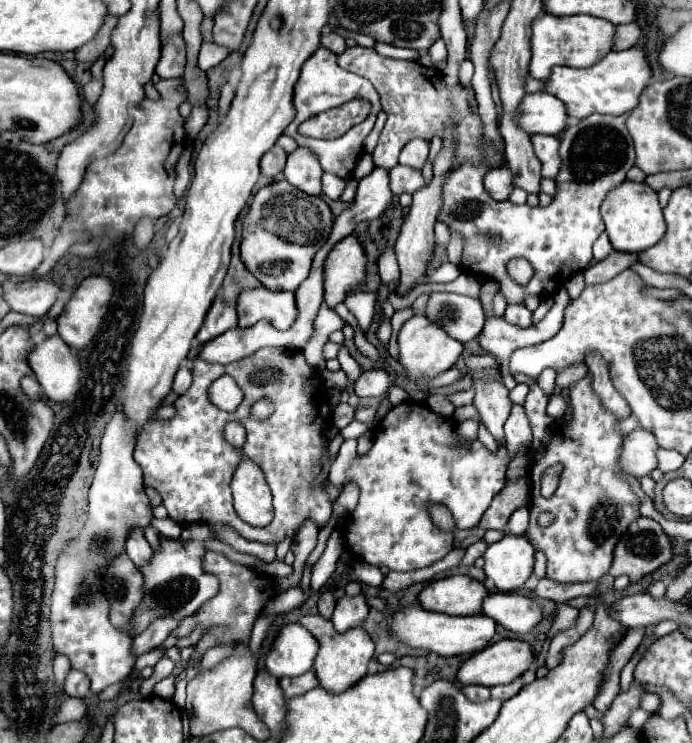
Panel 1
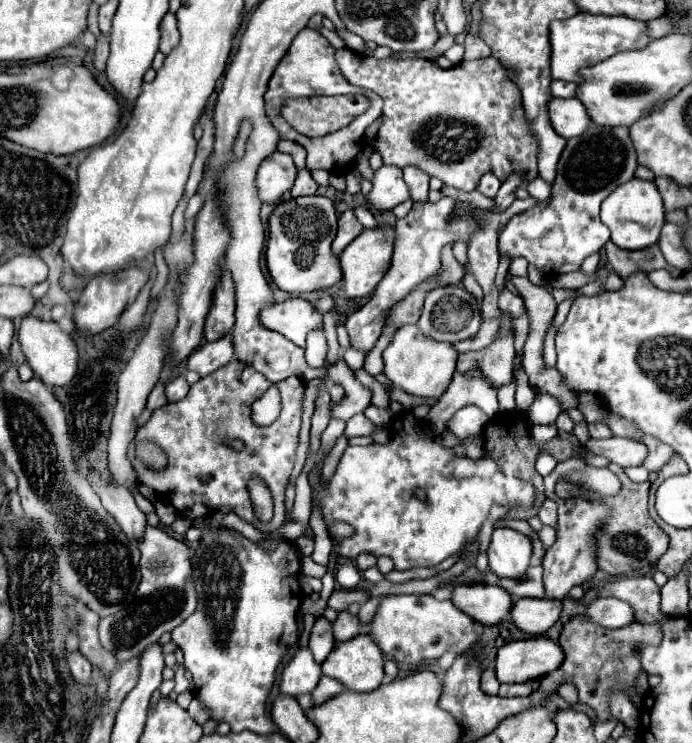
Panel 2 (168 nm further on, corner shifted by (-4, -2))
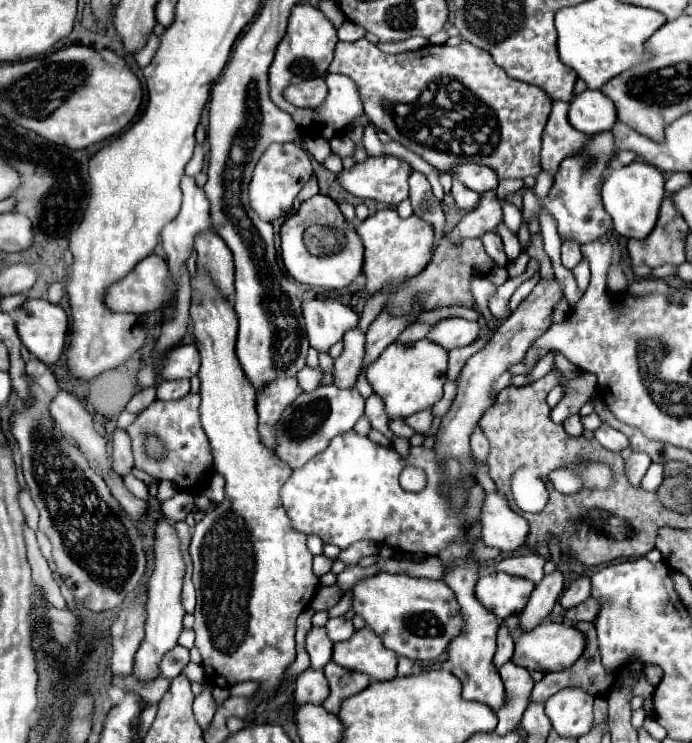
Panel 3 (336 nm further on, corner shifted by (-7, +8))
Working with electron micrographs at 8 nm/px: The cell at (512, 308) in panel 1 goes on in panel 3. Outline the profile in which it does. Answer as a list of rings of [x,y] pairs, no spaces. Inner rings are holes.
[[[492,230],[492,232],[488,232],[488,234],[482,234],[480,240],[484,242],[484,248],[486,248],[486,252],[492,256],[494,262],[498,262],[500,266],[506,266],[506,264],[508,264],[508,258],[506,258],[504,246],[502,246],[502,238],[498,236],[496,230]]]

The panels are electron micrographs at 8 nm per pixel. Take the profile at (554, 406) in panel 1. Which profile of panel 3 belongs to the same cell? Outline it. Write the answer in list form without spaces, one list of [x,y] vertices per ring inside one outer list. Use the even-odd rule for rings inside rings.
[[[578,414],[572,416],[572,418],[568,418],[568,420],[564,422],[564,428],[566,428],[566,432],[568,432],[570,436],[582,436],[582,432],[584,432],[584,426],[582,426]]]

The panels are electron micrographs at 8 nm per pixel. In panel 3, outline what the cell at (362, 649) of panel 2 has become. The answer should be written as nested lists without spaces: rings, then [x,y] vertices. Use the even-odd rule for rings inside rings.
[[[362,628],[350,640],[334,644],[334,662],[364,672],[372,680],[392,680],[396,678],[398,654],[388,650],[372,630]]]

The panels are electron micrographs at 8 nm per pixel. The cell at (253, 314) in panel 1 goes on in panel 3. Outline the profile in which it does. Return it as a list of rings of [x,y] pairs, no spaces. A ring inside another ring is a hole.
[[[310,300],[302,304],[310,346],[328,352],[332,344],[342,342],[344,334],[358,326],[360,316],[346,304],[334,300]]]

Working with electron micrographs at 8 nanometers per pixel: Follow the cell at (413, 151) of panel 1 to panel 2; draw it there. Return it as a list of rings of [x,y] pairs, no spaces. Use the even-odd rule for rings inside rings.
[[[415,166],[403,168],[403,178],[411,190],[411,200],[427,200],[429,192],[429,174],[417,170]]]

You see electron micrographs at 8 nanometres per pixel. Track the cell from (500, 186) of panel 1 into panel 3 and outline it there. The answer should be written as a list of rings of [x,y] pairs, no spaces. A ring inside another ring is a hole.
[[[466,162],[460,166],[452,166],[452,174],[470,190],[482,194],[484,190],[496,190],[498,186],[498,176],[492,168],[482,166],[482,164],[474,164],[474,162]]]

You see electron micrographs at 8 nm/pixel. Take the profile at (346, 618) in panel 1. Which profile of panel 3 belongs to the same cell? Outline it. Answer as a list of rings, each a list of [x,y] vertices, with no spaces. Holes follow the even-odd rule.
[[[338,616],[338,618],[328,620],[326,632],[328,632],[328,638],[332,642],[344,642],[354,634],[354,626],[352,626],[352,620],[346,620],[344,616]]]

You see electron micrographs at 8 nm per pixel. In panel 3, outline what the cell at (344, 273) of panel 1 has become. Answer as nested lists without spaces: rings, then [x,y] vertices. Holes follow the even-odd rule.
[[[384,208],[378,210],[374,216],[368,216],[360,226],[358,234],[364,242],[364,274],[366,274],[366,290],[368,292],[378,292],[380,288],[392,284],[392,282],[402,282],[406,278],[412,278],[428,266],[432,260],[432,250],[434,250],[434,234],[428,222],[416,218],[414,214],[406,220],[398,216],[396,210]]]

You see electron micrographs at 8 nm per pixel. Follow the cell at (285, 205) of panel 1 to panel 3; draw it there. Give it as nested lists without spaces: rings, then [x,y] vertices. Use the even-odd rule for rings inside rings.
[[[316,194],[314,198],[304,202],[300,206],[300,210],[284,222],[284,226],[280,230],[280,238],[282,238],[282,260],[284,260],[284,266],[290,272],[290,276],[296,278],[302,284],[338,290],[338,288],[350,286],[354,282],[354,278],[362,274],[362,268],[364,268],[364,246],[362,246],[360,236],[358,236],[358,232],[354,228],[354,222],[348,222],[340,214],[338,204],[332,198],[328,198],[328,196]]]

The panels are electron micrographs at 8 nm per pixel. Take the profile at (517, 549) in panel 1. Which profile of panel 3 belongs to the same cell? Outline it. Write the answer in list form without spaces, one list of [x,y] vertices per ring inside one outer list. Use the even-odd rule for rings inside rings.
[[[500,492],[486,494],[480,510],[482,540],[498,550],[516,552],[526,544],[528,522],[516,514]]]

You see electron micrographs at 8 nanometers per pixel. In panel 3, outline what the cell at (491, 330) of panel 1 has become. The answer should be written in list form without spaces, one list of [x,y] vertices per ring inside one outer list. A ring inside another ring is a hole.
[[[450,316],[450,318],[442,318],[440,322],[436,322],[432,326],[432,332],[428,332],[426,340],[436,342],[444,350],[454,350],[454,348],[472,344],[478,338],[478,332],[480,332],[478,322]]]

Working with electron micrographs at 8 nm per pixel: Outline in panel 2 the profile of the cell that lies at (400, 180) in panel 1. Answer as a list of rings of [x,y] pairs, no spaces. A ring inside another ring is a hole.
[[[381,166],[373,176],[373,190],[367,200],[379,210],[391,210],[409,200],[409,186],[401,178],[401,168]]]

